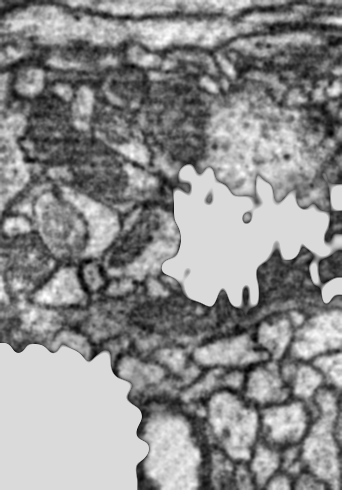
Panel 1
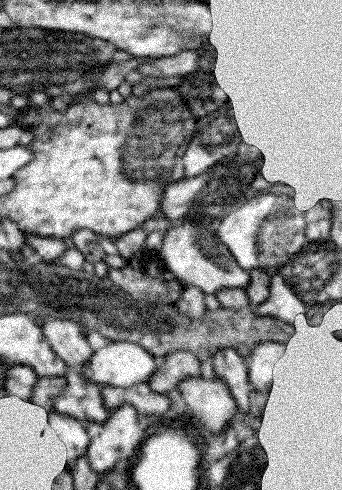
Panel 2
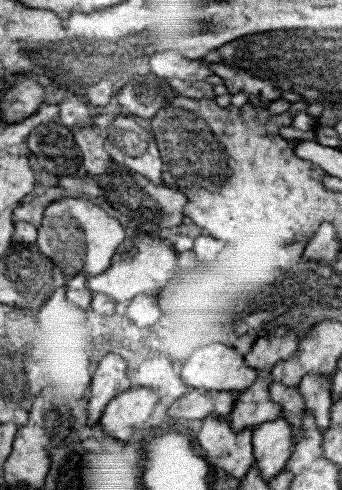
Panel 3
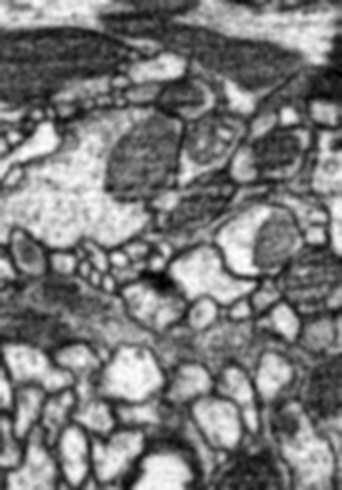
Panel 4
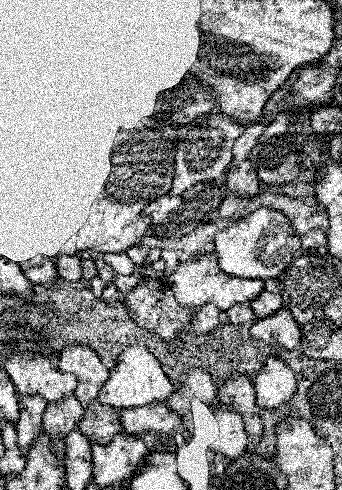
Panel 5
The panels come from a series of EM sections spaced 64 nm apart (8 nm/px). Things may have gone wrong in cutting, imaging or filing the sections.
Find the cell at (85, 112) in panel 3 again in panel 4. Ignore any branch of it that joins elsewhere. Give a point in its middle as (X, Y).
(261, 124)

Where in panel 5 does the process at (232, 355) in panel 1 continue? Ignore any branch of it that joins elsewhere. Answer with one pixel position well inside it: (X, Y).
(138, 379)

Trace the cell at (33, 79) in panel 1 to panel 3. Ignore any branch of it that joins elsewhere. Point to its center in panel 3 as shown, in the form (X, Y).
(20, 102)

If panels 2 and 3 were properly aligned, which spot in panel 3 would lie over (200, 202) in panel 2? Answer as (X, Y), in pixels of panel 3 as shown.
(141, 202)

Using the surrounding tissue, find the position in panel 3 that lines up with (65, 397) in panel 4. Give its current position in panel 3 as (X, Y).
(276, 397)

